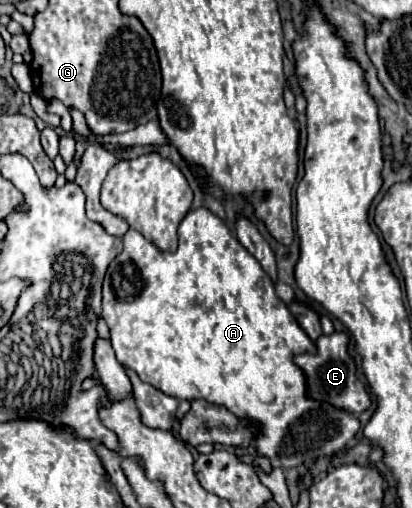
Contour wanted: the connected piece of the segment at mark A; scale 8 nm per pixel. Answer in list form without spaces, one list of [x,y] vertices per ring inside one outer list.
[[[205,207],[193,209],[193,213],[189,211],[185,215],[185,219],[181,221],[181,225],[179,225],[179,249],[175,253],[161,251],[153,243],[147,243],[145,237],[139,231],[129,229],[125,233],[123,251],[111,261],[111,265],[105,273],[101,315],[103,315],[103,319],[109,327],[111,345],[113,345],[113,351],[115,351],[119,363],[133,369],[139,375],[141,381],[161,389],[163,393],[169,393],[171,397],[188,401],[194,399],[213,401],[215,405],[225,405],[235,417],[241,417],[241,421],[249,419],[249,421],[257,423],[259,433],[257,433],[257,437],[253,437],[253,449],[257,451],[259,457],[267,457],[271,467],[291,469],[291,467],[299,467],[299,465],[305,465],[305,463],[315,463],[321,457],[333,457],[333,455],[341,453],[347,447],[347,443],[355,437],[355,433],[361,429],[361,423],[353,413],[345,413],[345,409],[337,409],[335,405],[325,405],[325,401],[309,401],[309,397],[305,397],[305,373],[301,373],[301,369],[297,369],[297,365],[293,365],[293,357],[299,355],[299,353],[316,354],[315,342],[309,339],[309,335],[301,329],[301,325],[297,325],[297,321],[289,313],[287,305],[279,301],[273,281],[261,269],[257,259],[231,235],[227,225],[217,215],[209,213],[209,209],[205,209]]]

